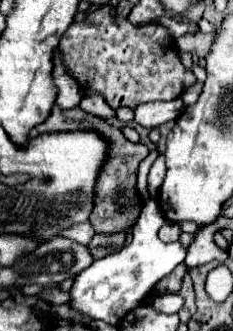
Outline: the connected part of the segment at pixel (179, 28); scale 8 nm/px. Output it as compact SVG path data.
M160 17L154 20L155 22L166 27L173 39L177 39L186 33L194 32L196 30L195 26L197 26L194 23L180 23L167 17Z

